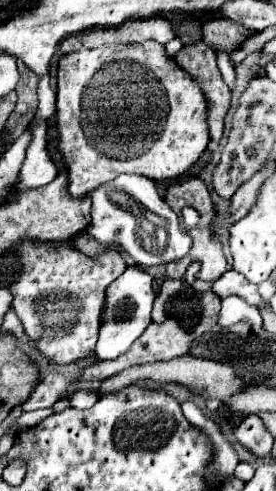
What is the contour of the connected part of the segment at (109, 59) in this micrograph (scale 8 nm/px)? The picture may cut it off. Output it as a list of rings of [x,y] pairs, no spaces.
[[[148,40],[142,44],[116,44],[116,46],[100,46],[94,50],[84,48],[62,56],[58,64],[58,90],[56,90],[56,132],[58,132],[56,140],[58,140],[58,152],[62,154],[68,172],[68,192],[72,194],[72,198],[82,198],[92,190],[96,190],[98,186],[102,186],[104,182],[114,180],[118,174],[140,174],[148,176],[150,180],[174,180],[182,176],[198,162],[198,158],[208,148],[210,134],[208,134],[206,116],[208,116],[208,98],[204,98],[204,90],[200,90],[194,78],[188,72],[184,72],[158,42]]]

